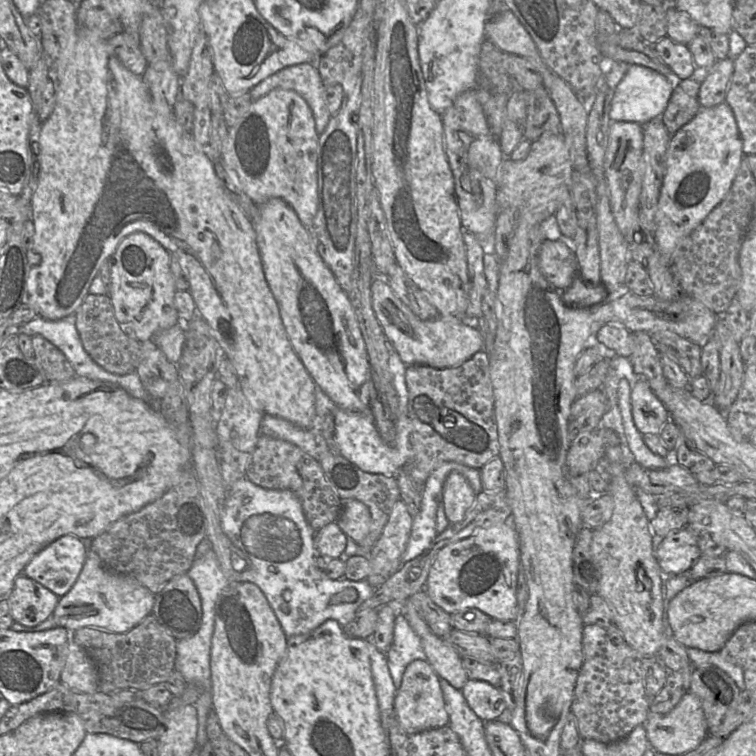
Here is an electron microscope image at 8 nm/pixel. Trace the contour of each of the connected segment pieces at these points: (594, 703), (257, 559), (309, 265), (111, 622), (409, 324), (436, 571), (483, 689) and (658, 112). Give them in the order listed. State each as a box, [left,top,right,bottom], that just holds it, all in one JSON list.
[[571,625,650,743],[223,476,376,635],[252,198,371,412],[52,551,155,633],[371,276,484,369],[425,521,519,621],[460,679,506,722],[609,65,676,125]]

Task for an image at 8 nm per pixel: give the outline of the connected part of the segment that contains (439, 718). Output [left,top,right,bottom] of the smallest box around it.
[394,660,449,736]

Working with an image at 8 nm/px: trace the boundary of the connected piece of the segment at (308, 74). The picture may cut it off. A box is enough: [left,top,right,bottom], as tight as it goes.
[249,62,332,135]

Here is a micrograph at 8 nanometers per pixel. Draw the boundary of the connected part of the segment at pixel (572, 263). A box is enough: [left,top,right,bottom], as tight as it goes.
[538,239,577,289]

